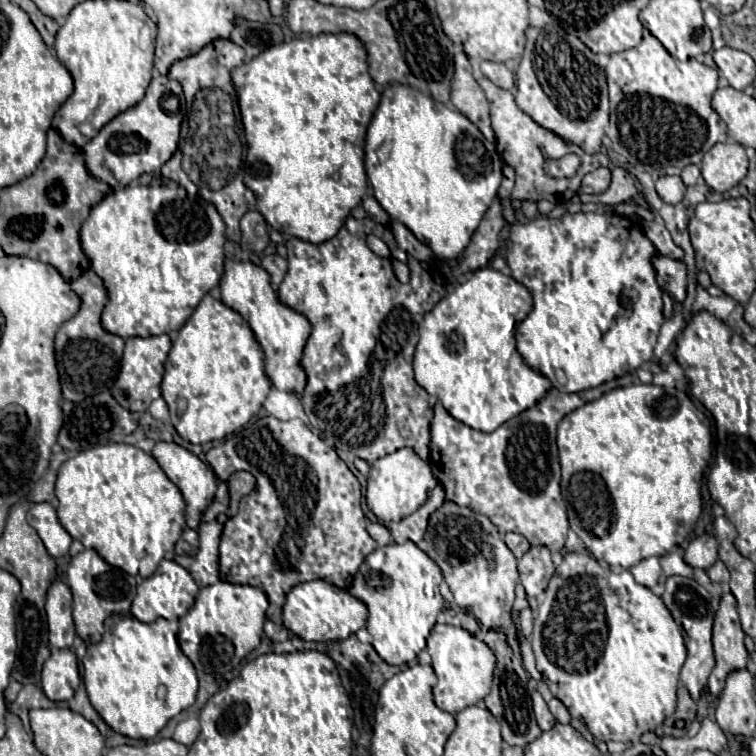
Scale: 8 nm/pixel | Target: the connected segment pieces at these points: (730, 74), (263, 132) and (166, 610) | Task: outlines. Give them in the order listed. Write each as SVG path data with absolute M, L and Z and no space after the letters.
M721 48L713 52L719 72L729 80L735 90L743 90L755 80L755 62L749 54L735 48Z
M341 32L341 34L319 34L315 38L295 38L287 44L283 42L283 44L271 46L271 48L263 50L263 54L245 62L243 66L237 66L235 70L231 70L231 80L233 80L233 86L237 90L241 122L243 122L245 138L247 138L247 154L249 156L245 158L245 168L247 168L245 186L255 194L259 212L263 214L267 224L273 226L283 236L295 236L295 238L311 242L311 244L321 244L325 240L331 240L339 232L339 228L343 226L349 212L361 202L361 198L367 192L367 174L365 174L365 166L363 166L365 132L367 132L367 126L369 126L369 122L377 110L381 94L375 90L375 84L367 72L367 54L365 54L363 44L359 42L359 38L355 38L353 34L345 34L345 32Z
M163 560L159 564L159 568L155 570L155 574L145 578L137 586L137 596L133 600L131 614L141 622L155 622L157 618L167 618L167 620L181 618L193 606L197 592L199 592L199 588L197 588L195 580L191 578L191 574L183 566L179 566L173 560Z

